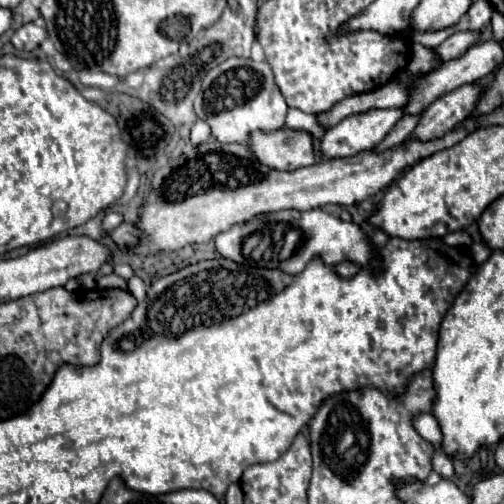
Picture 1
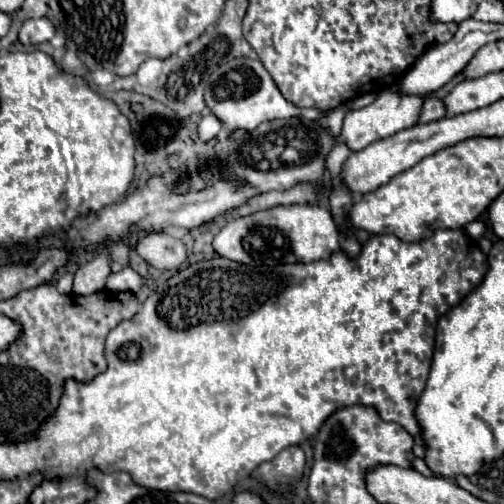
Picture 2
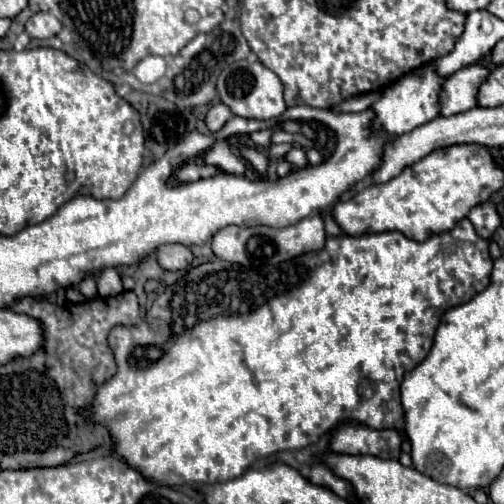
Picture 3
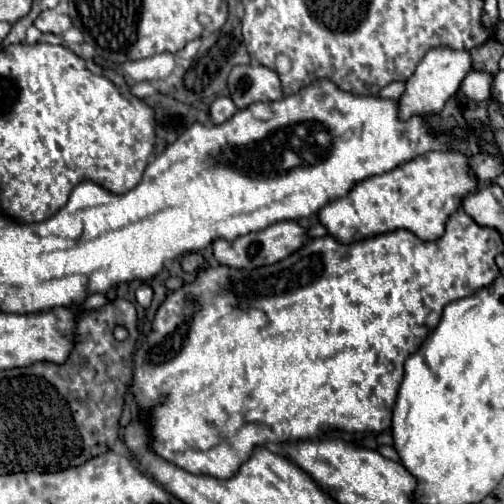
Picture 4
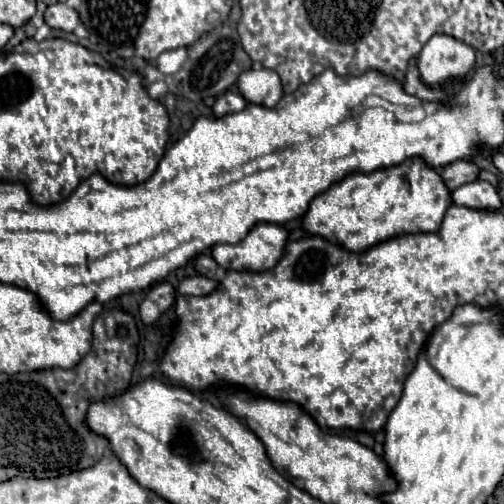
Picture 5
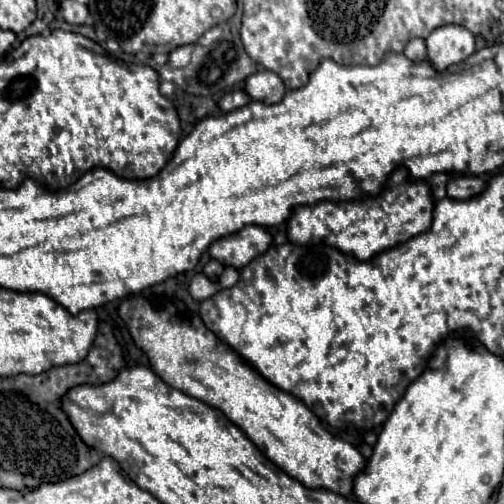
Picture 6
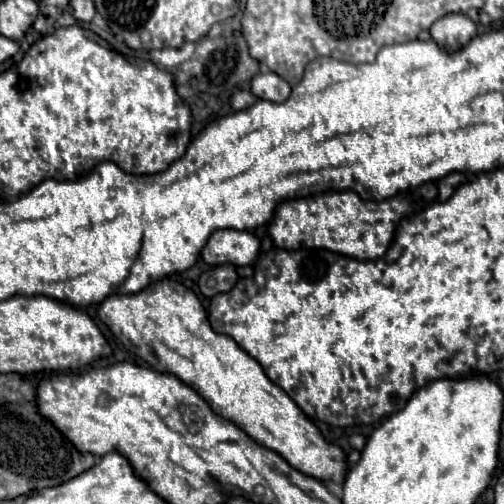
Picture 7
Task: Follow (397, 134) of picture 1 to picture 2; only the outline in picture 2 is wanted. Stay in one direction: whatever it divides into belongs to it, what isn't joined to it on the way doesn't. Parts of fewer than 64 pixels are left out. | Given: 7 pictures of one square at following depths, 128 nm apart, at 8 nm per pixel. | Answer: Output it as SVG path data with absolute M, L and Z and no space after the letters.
M426 98L422 104L422 110L420 110L418 124L428 124L434 120L440 120L442 116L444 116L444 106L440 104L440 100L438 98Z

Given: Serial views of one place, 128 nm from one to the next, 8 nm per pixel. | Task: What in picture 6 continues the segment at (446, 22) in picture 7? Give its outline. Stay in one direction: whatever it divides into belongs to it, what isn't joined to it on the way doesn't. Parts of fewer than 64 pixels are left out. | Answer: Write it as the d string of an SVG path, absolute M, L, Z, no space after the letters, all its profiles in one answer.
M448 24L436 28L426 38L426 56L434 70L446 70L452 64L458 64L460 60L466 60L472 56L474 48L474 34L466 28Z

